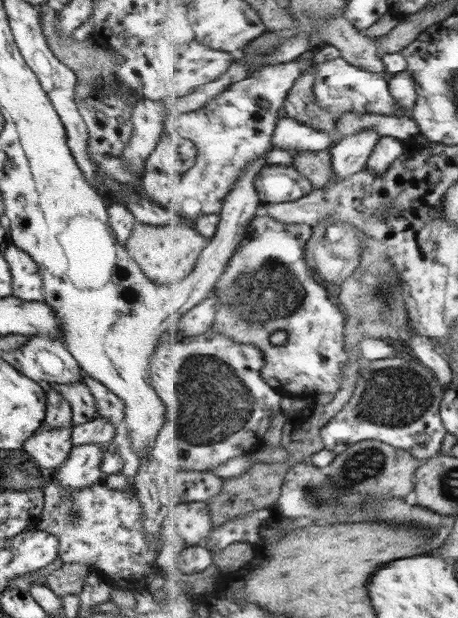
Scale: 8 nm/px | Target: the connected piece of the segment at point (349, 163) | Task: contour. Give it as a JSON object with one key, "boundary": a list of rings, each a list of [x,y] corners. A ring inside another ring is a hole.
{"boundary":[[[364,130],[352,136],[346,136],[330,148],[332,168],[340,181],[358,174],[367,168],[368,159],[374,153],[382,136],[376,130]]]}

